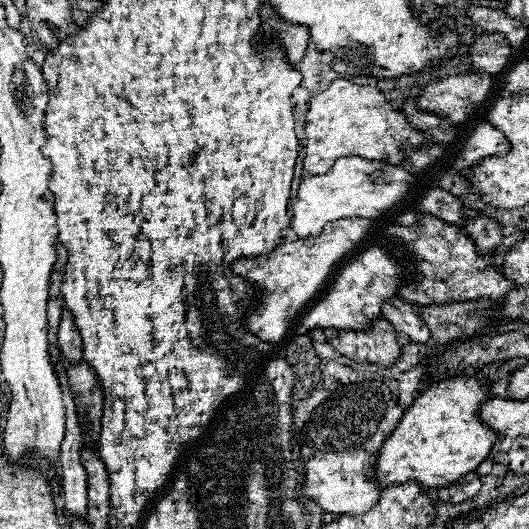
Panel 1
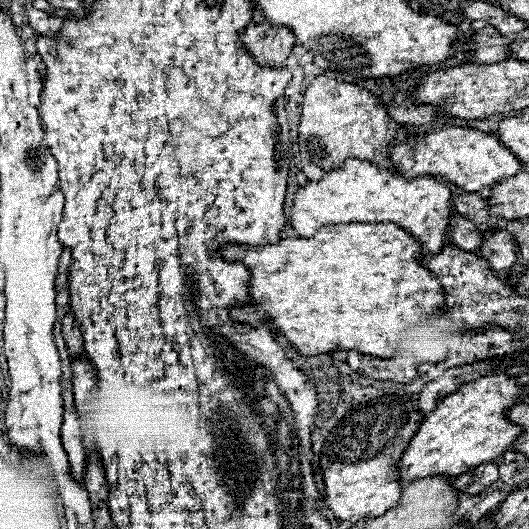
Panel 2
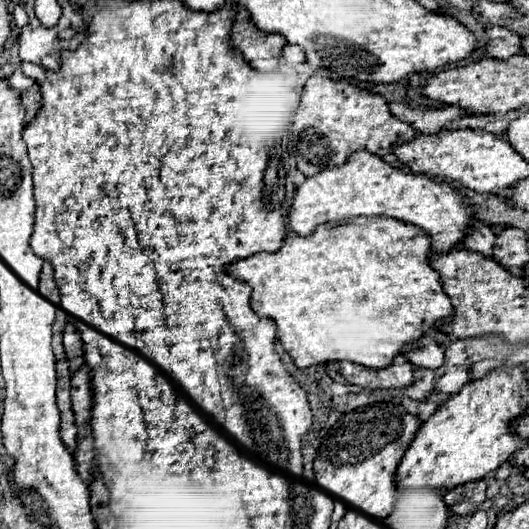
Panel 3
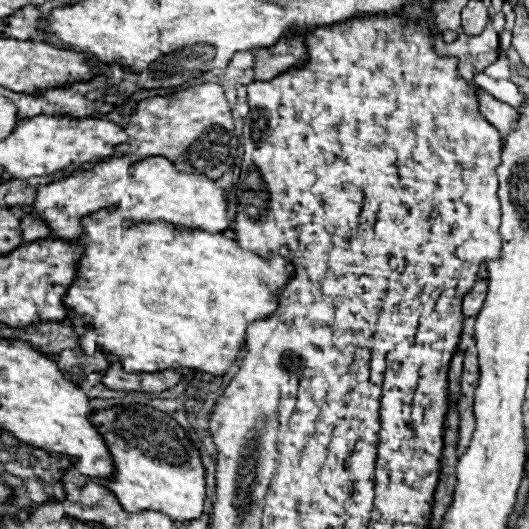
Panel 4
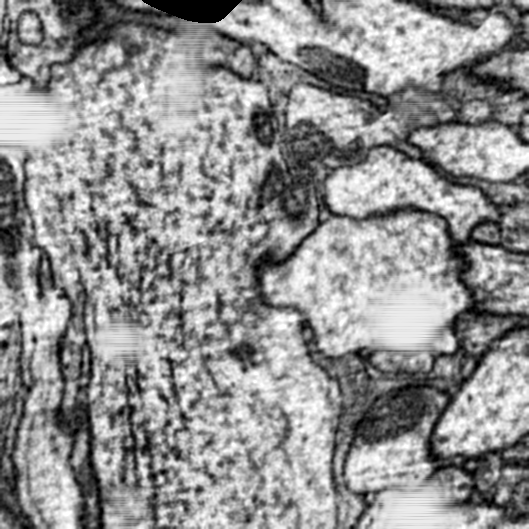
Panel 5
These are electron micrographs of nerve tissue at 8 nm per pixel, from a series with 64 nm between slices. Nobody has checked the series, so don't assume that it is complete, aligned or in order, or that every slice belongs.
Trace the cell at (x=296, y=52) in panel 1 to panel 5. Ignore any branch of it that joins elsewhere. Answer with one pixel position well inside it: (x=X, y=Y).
(x=217, y=50)

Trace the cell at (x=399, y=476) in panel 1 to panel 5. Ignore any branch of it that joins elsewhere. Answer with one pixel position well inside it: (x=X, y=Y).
(x=512, y=389)

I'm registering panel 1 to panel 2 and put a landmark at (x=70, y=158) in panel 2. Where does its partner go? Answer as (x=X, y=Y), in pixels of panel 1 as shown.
(x=71, y=162)

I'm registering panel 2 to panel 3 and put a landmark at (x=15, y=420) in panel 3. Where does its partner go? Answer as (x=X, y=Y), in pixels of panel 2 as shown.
(x=19, y=416)

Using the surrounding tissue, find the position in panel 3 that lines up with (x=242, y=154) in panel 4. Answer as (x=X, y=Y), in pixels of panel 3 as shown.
(x=283, y=154)

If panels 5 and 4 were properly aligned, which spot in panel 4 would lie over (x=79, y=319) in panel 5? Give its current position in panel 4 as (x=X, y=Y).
(x=468, y=333)

